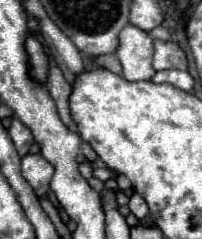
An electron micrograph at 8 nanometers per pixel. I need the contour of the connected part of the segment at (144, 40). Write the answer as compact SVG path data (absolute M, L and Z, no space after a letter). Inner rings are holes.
M131 24L125 26L119 34L119 48L115 54L121 60L125 80L149 80L155 74L151 66L153 38L145 30Z

